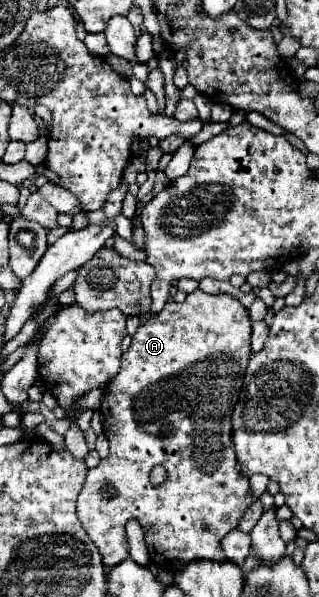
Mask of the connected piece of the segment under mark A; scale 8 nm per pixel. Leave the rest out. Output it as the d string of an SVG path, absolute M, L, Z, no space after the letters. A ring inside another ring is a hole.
M201 289L193 291L187 295L187 299L183 303L175 303L169 301L163 311L159 311L157 315L151 315L149 321L145 321L137 333L133 335L133 343L131 347L123 353L121 357L121 371L115 375L115 379L111 379L107 383L107 387L103 389L103 399L101 399L101 415L103 415L103 431L109 439L109 455L105 459L101 459L101 463L89 471L83 491L77 499L77 517L83 525L83 529L87 531L87 535L91 537L91 541L97 545L105 569L117 565L119 561L123 561L125 557L129 557L129 547L127 547L127 537L125 537L125 525L129 519L137 519L145 531L145 543L147 549L151 553L151 561L161 567L161 569L169 569L171 573L179 571L187 561L193 559L213 559L213 561L225 561L225 555L219 547L221 539L233 531L241 519L241 515L245 513L245 509L255 501L249 495L249 481L247 477L241 475L237 459L235 459L235 451L233 451L233 443L231 443L231 407L233 407L233 395L237 389L241 389L243 385L243 377L245 377L245 369L247 369L247 361L251 357L251 321L247 315L247 309L233 299L231 295L209 295ZM157 465L163 465L167 469L167 481L161 485L159 491L149 491L149 471ZM105 487L113 487L115 493L113 495L105 495L103 489Z

